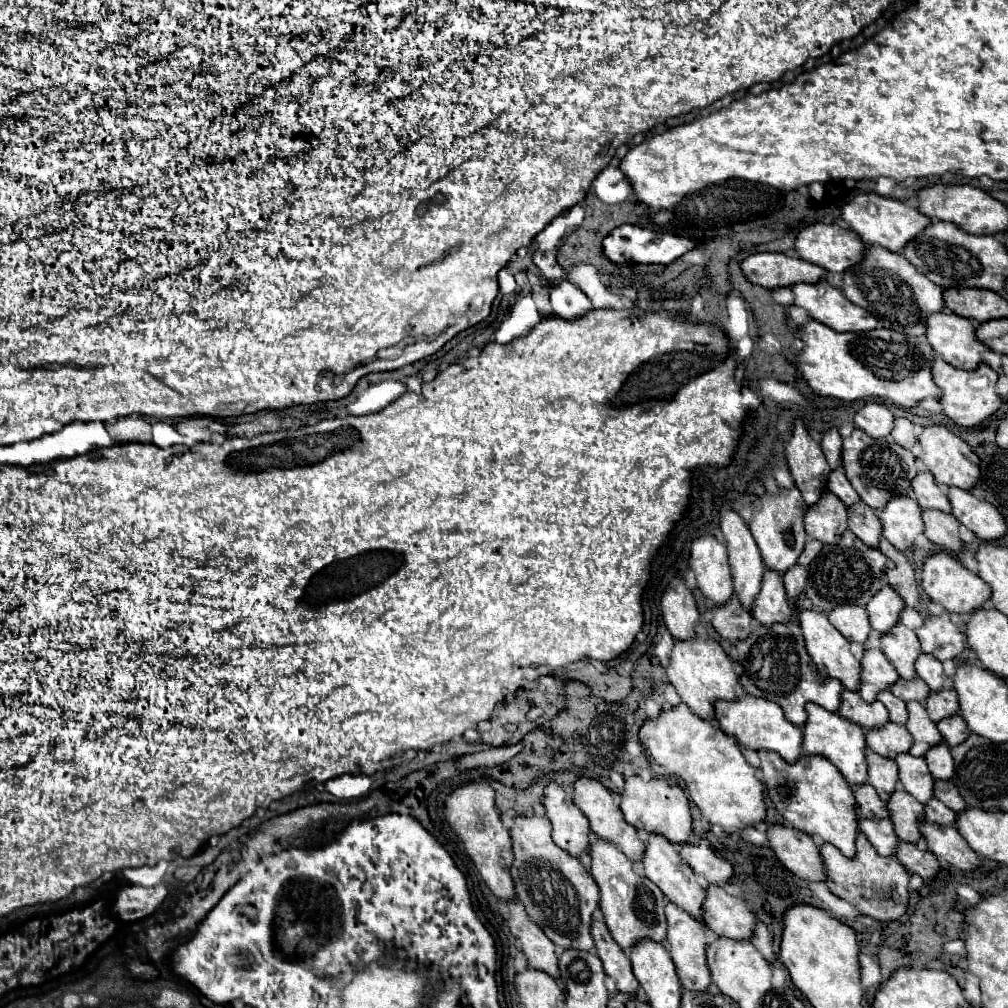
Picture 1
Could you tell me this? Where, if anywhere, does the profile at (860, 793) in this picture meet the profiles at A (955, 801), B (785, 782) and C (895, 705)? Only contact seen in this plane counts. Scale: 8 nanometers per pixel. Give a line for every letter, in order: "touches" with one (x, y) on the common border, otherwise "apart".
A: apart
B: touches (856, 804)
C: apart

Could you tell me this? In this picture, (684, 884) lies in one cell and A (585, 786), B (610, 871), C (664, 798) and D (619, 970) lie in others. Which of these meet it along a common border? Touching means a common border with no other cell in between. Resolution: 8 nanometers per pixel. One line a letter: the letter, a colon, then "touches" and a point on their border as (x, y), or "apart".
A: touches (644, 849)
B: touches (657, 887)
C: touches (663, 837)
D: apart

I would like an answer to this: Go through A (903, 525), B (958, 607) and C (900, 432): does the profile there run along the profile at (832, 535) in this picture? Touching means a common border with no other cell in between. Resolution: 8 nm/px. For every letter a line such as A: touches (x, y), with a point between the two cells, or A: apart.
A: apart
B: apart
C: apart

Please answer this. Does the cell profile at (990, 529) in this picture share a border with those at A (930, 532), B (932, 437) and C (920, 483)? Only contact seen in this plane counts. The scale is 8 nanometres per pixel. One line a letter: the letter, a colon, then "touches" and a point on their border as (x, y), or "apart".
A: touches (957, 519)
B: touches (960, 488)
C: touches (949, 500)

